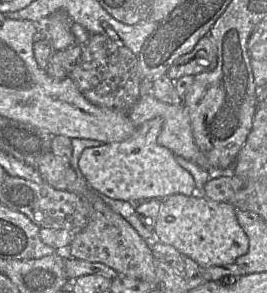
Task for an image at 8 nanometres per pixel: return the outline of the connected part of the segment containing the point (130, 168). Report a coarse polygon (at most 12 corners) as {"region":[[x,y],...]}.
{"region":[[162,118],[126,140],[84,149],[94,191],[132,203],[196,195],[157,142]]}

